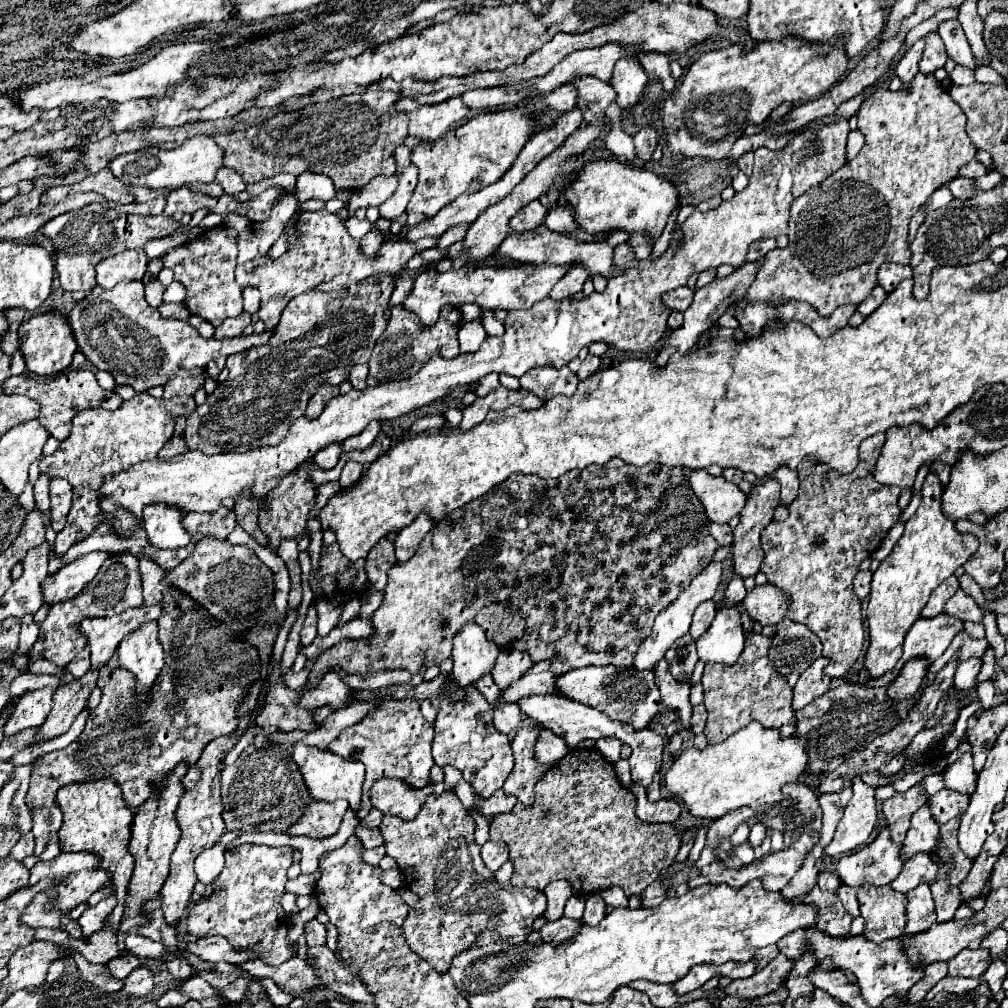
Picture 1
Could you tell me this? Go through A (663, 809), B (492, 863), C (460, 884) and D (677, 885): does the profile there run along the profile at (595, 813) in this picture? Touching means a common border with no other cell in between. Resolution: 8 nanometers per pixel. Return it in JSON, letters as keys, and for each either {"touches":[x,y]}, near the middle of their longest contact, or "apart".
{"A":{"touches":[644,821]},"B":{"touches":[505,845]},"C":{"touches":[524,887]},"D":{"touches":[657,877]}}

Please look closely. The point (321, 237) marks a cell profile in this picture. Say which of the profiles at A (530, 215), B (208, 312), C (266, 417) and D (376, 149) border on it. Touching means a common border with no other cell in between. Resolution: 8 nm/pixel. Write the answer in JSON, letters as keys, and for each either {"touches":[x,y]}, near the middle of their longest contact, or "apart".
{"A":"apart","B":{"touches":[235,278]},"C":{"touches":[330,291]},"D":"apart"}

